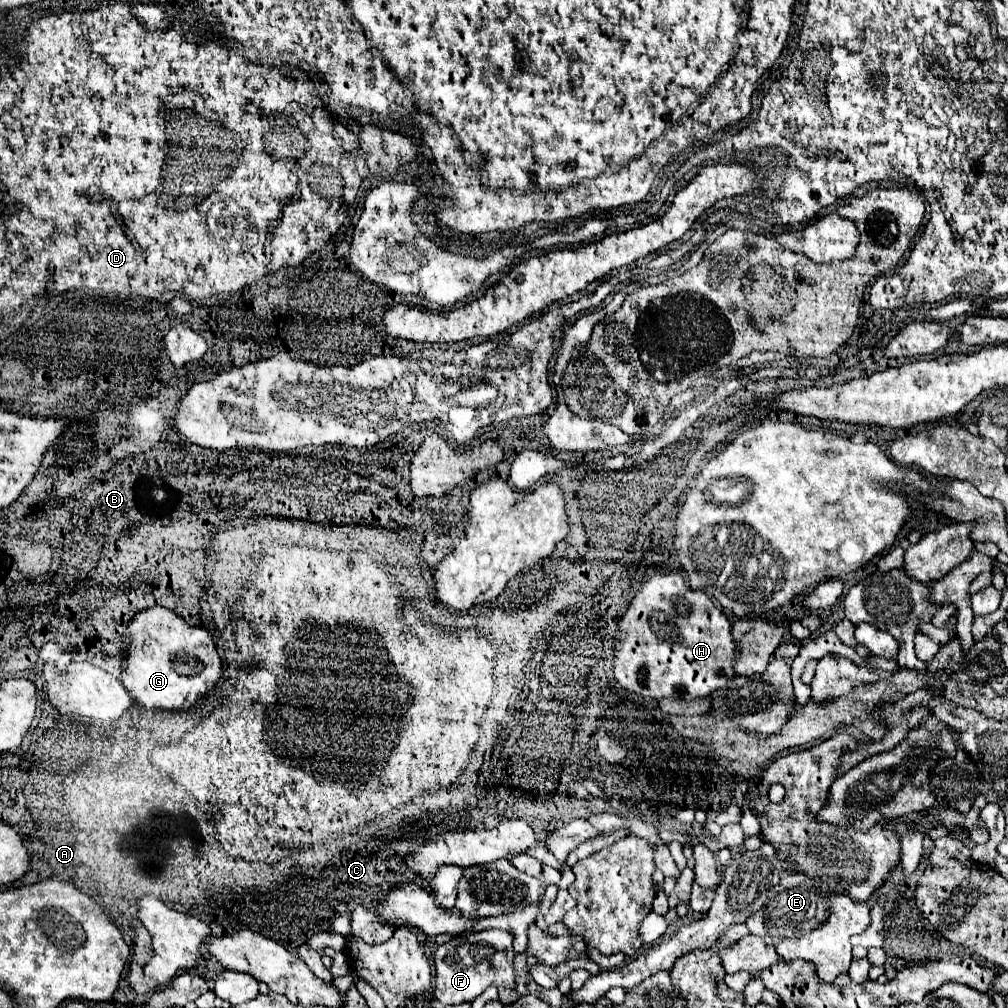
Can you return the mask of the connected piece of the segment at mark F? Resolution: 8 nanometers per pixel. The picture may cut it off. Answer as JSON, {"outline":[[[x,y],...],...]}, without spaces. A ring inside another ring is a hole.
{"outline":[[[482,930],[482,932],[470,932],[456,936],[454,940],[438,946],[434,954],[434,966],[436,966],[436,986],[434,996],[442,1004],[462,1004],[472,1002],[476,996],[480,996],[488,986],[496,988],[510,988],[516,992],[516,968],[514,968],[514,946],[512,946],[512,934],[504,930]]]}

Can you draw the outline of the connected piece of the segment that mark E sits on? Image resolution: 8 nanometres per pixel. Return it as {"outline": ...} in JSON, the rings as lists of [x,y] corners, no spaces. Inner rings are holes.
{"outline":[[[784,872],[780,884],[768,892],[766,904],[748,918],[748,930],[762,936],[784,960],[802,958],[812,962],[824,982],[834,982],[842,972],[848,972],[852,962],[850,936],[864,932],[870,926],[870,906],[854,902],[846,894],[836,894],[822,878]]]}

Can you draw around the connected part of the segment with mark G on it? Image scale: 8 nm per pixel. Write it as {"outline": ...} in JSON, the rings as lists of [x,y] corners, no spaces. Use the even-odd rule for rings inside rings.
{"outline":[[[164,606],[140,610],[130,620],[128,638],[130,648],[126,652],[122,684],[144,708],[184,710],[208,694],[222,676],[222,660],[216,656],[218,652],[208,630],[186,624],[176,612]]]}

